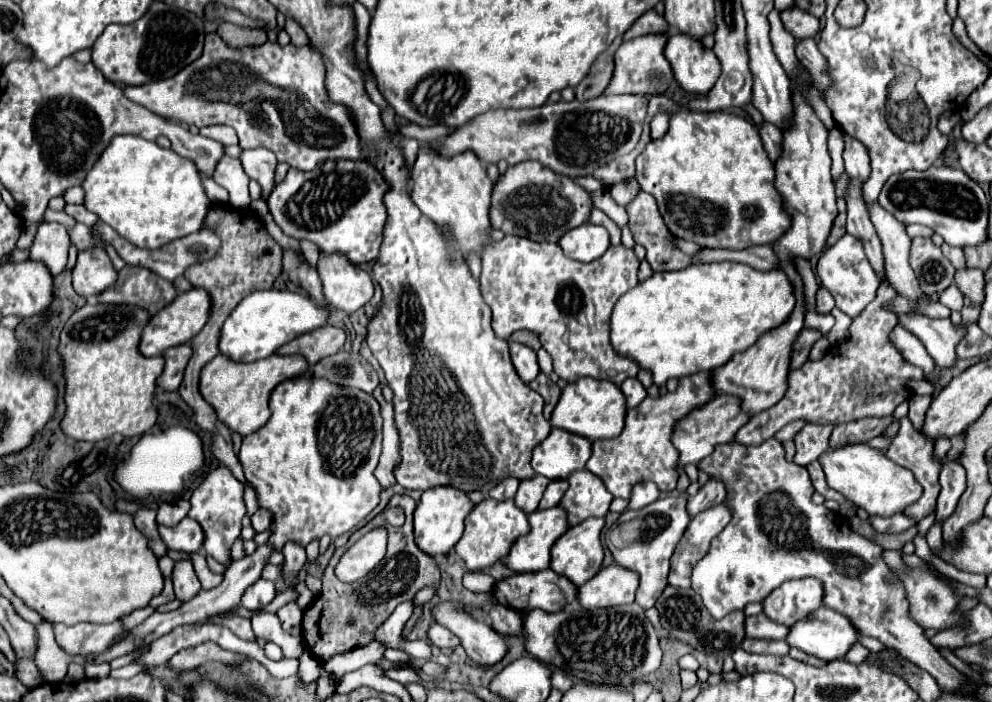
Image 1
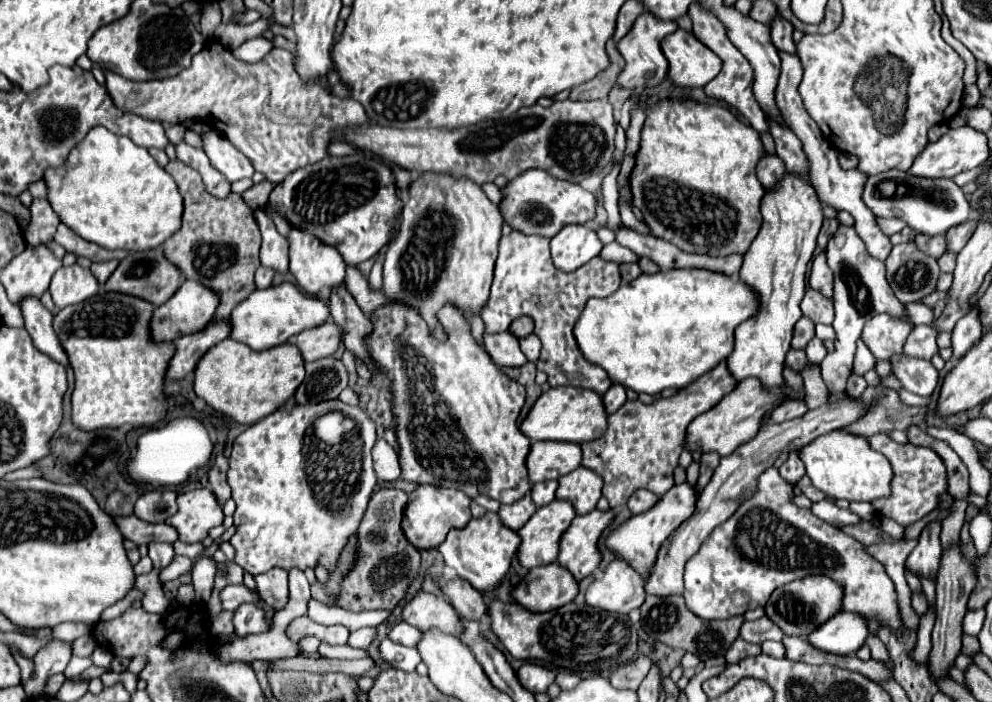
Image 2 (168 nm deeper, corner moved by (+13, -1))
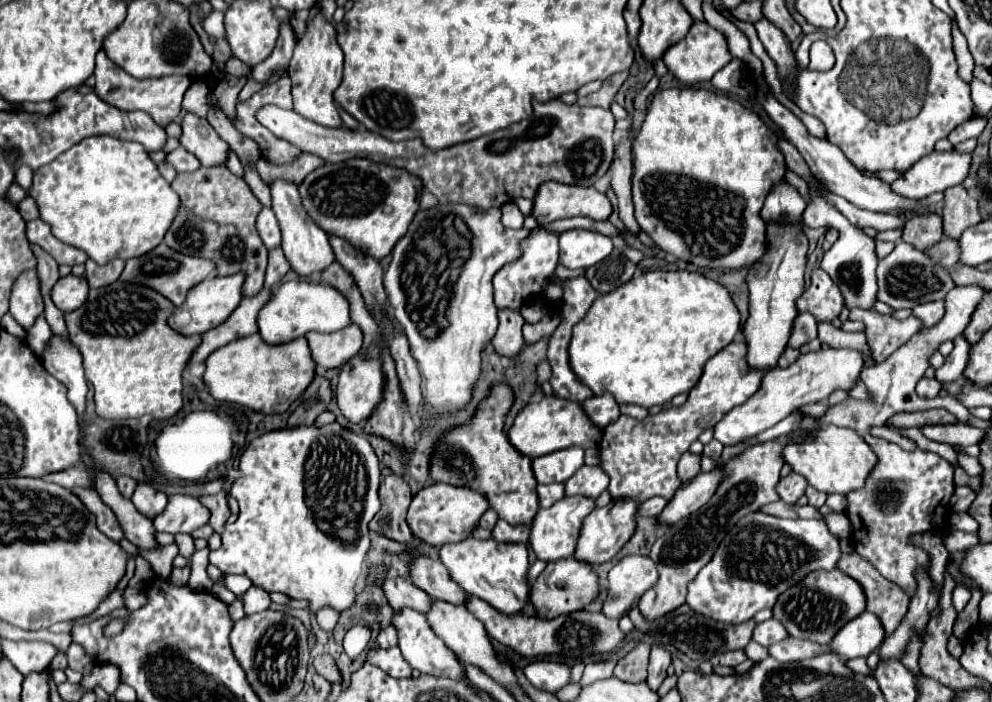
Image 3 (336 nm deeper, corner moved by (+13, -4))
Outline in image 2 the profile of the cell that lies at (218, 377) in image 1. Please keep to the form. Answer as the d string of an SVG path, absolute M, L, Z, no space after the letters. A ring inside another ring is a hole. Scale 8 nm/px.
M224 339L210 349L196 365L194 393L214 411L242 425L254 425L284 405L304 379L304 361L294 345L278 345L266 351L252 351L246 345Z

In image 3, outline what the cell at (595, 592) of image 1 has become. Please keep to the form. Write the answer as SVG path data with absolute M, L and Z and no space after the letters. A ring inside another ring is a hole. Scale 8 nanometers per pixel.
M624 556L618 568L608 576L608 598L602 612L610 618L622 618L638 604L642 594L658 582L656 564L648 556Z

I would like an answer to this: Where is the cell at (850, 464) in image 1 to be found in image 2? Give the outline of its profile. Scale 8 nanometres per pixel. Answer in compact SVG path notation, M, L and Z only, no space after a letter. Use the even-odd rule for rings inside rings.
M832 431L816 437L812 443L802 447L798 455L806 465L806 475L812 485L834 499L872 503L876 499L890 497L890 481L894 479L892 465L882 453L870 449L870 443L864 437Z

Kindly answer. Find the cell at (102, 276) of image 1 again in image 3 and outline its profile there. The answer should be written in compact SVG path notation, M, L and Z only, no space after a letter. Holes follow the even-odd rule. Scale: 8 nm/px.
M64 276L52 288L52 300L62 312L80 308L88 296L88 280L84 276Z

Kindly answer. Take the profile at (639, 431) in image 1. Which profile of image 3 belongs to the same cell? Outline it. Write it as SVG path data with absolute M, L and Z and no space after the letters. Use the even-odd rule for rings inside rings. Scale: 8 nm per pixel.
M736 338L730 346L726 346L726 350L706 362L700 382L694 390L690 390L690 396L682 406L664 408L660 414L648 416L646 420L620 416L616 422L606 426L600 442L600 460L602 470L610 476L608 490L612 500L634 498L636 502L644 502L654 496L670 500L682 484L676 476L674 460L680 460L690 444L706 428L714 428L714 424L718 424L730 408L744 404L750 396L754 396L760 382L762 372L754 372L754 368L746 364L746 344Z

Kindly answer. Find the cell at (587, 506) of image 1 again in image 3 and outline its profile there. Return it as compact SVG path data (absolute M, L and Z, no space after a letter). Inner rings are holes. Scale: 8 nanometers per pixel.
M582 466L566 482L566 496L598 498L606 488L608 488L608 476L600 466Z

